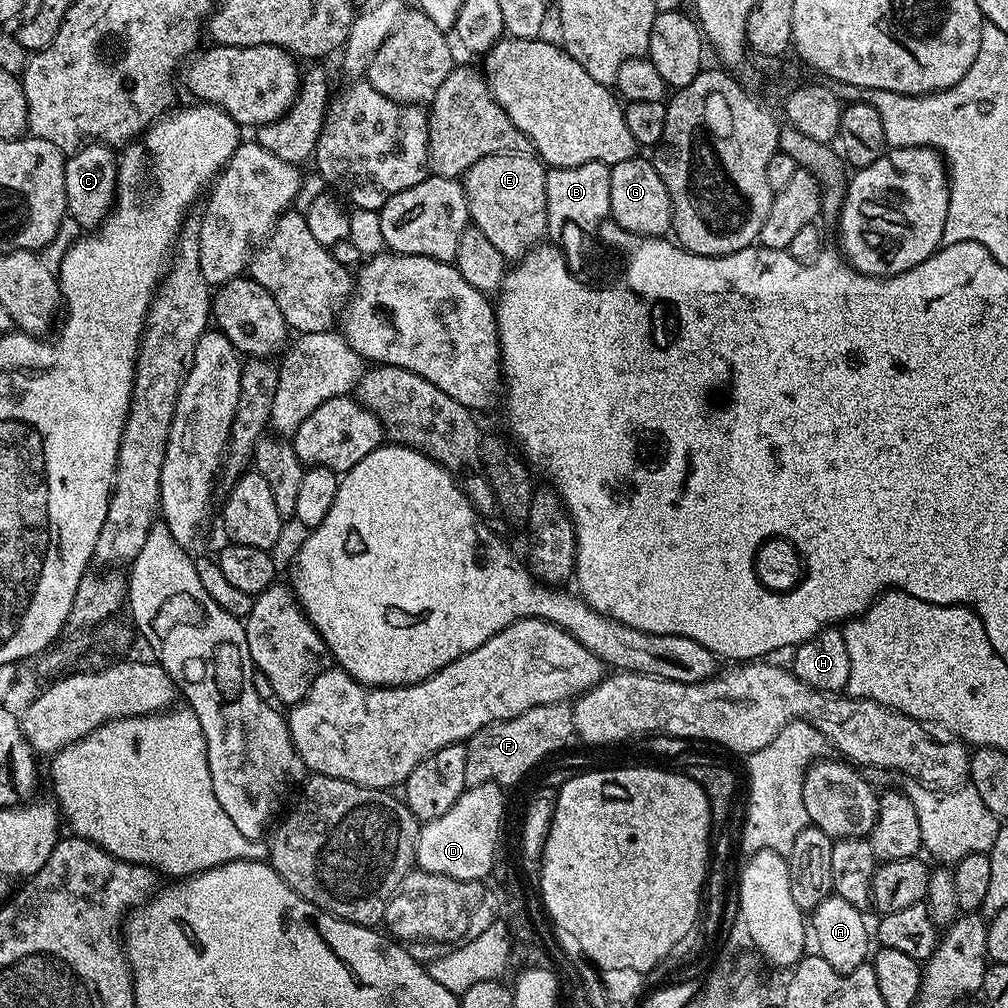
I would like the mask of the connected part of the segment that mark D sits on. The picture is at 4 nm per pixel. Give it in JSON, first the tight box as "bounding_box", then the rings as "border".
{"bounding_box":[415,784,504,881],"border":[[[498,784],[467,787],[442,818],[421,823],[416,839],[415,867],[421,872],[459,880],[483,881],[491,877],[492,866],[498,860],[496,847],[500,844],[500,827],[504,824],[504,792]]]}

